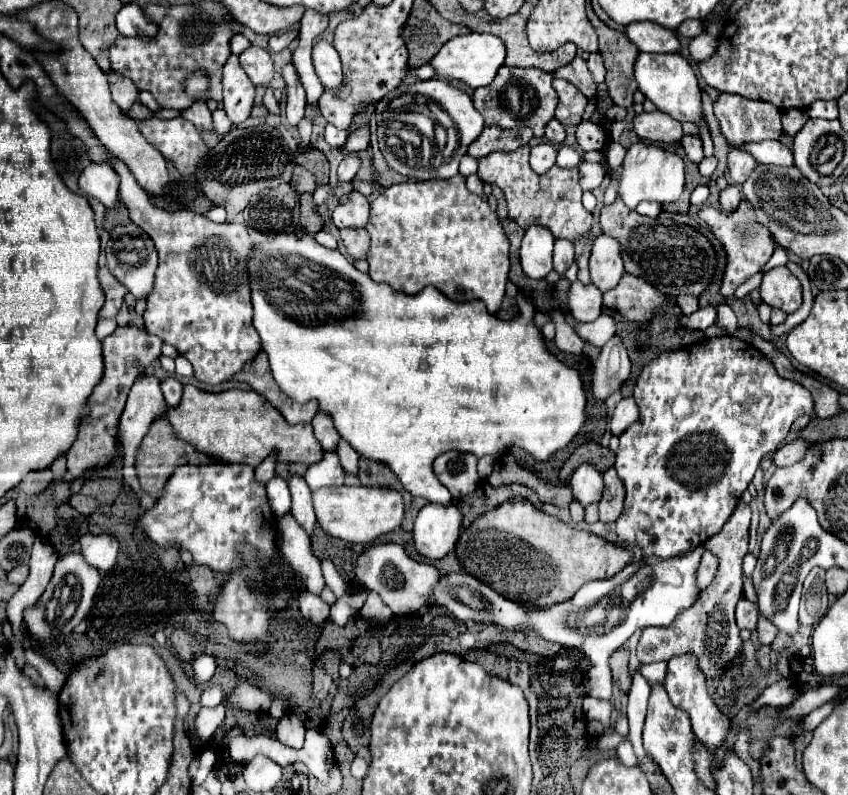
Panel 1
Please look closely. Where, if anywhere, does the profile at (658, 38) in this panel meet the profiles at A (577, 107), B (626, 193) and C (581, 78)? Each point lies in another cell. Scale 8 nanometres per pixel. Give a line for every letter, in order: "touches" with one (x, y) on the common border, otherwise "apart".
A: apart
B: apart
C: apart

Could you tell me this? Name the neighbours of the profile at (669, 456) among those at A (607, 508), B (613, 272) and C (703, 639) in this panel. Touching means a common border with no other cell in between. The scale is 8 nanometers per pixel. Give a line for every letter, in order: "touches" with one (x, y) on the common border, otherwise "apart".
A: touches (625, 491)
B: apart
C: touches (723, 524)

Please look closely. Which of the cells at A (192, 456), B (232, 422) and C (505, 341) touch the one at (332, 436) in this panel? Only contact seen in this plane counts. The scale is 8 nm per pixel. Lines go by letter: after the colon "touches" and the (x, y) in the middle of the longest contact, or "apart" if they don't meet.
A: apart
B: touches (316, 437)
C: touches (332, 422)

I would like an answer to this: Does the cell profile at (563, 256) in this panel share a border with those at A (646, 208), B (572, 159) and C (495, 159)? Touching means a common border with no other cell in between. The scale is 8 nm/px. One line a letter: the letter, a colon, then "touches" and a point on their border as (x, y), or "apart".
A: apart
B: apart
C: touches (565, 238)

